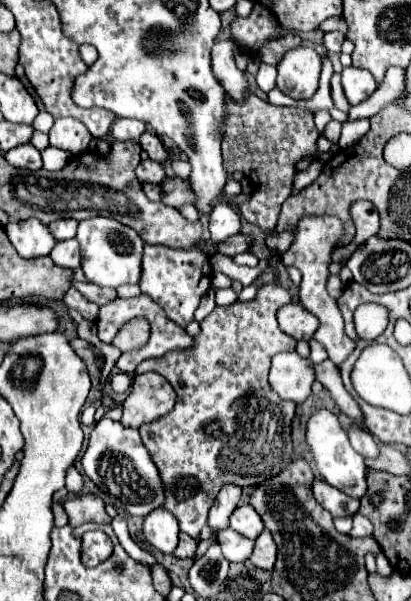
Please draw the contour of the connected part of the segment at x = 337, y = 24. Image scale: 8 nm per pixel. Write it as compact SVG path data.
M336 16L336 18L328 18L328 20L324 20L322 24L320 24L320 30L322 32L330 32L330 30L338 30L338 32L342 32L342 34L346 34L346 22L344 22L344 18L342 16Z

